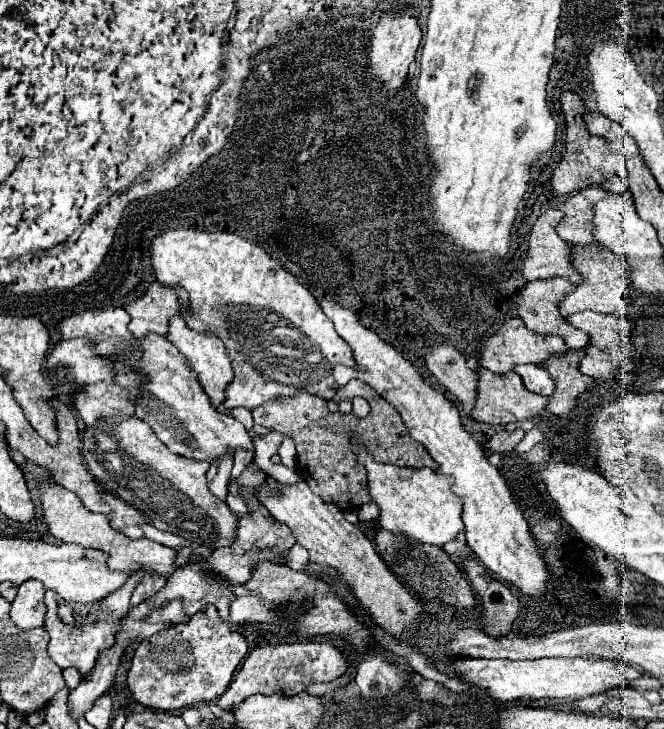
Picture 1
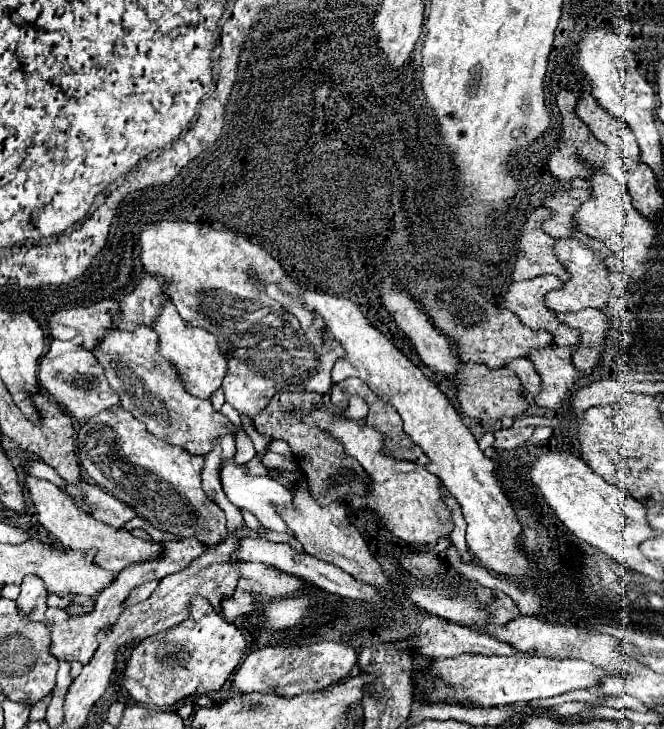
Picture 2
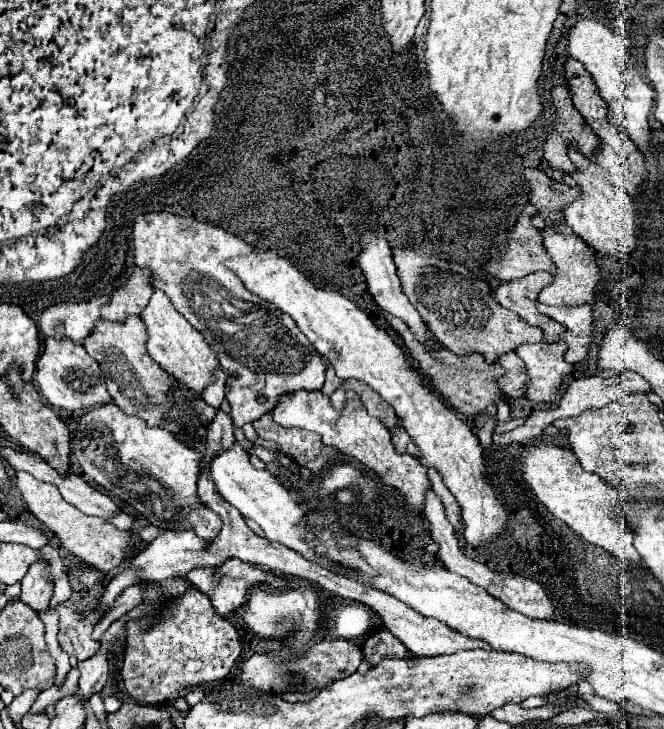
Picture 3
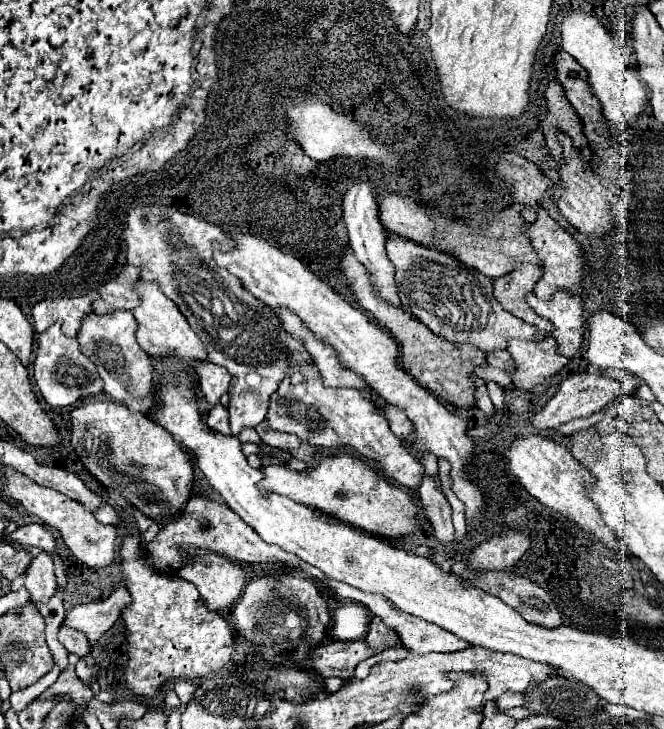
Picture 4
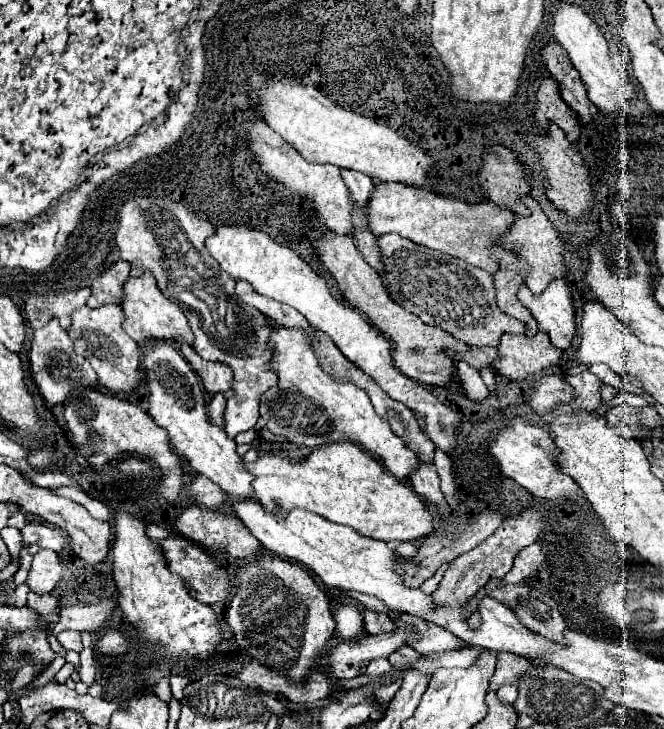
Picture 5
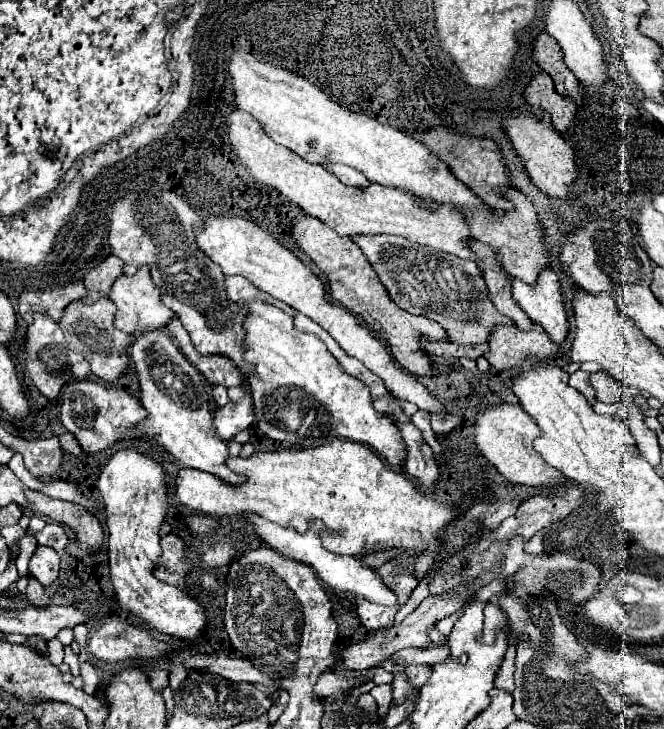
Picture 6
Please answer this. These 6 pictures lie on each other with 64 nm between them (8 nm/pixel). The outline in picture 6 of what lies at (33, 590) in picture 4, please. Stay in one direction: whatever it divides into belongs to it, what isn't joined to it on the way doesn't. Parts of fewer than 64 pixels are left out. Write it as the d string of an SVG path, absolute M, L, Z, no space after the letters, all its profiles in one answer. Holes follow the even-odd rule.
M36 546L30 558L30 574L42 584L48 586L56 580L60 570L60 556L48 546Z

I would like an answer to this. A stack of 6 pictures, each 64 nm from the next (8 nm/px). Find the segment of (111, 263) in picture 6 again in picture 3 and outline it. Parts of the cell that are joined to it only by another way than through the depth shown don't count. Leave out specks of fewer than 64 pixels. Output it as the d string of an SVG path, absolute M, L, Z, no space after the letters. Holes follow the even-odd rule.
M136 266L128 276L126 284L110 292L110 300L100 308L102 310L100 316L104 320L124 320L130 314L138 316L148 304L152 294L152 286L148 278L150 272L146 268Z

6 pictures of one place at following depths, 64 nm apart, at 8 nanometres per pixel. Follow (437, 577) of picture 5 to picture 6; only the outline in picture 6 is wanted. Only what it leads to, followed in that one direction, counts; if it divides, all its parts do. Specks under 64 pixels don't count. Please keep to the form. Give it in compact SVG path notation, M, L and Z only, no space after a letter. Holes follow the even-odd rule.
M421 580L419 582L418 586L412 591L407 602L399 608L398 612L396 613L393 625L383 628L381 630L382 632L387 631L389 628L395 625L400 625L402 621L404 621L404 618L406 618L410 612L415 610L420 602L429 596L428 584L430 584L430 580Z

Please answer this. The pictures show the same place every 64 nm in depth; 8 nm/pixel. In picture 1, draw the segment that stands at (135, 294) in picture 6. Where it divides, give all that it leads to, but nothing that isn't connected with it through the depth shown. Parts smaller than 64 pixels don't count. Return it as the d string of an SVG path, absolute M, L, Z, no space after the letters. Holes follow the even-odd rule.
M172 316L172 320L168 320L166 338L188 360L192 372L196 372L196 378L200 380L200 386L208 394L212 406L218 406L220 402L224 402L224 388L234 378L234 372L232 372L232 364L230 364L230 358L228 358L228 352L224 348L222 340L218 340L216 336L206 334L206 332L194 332L194 330L190 330L180 316Z

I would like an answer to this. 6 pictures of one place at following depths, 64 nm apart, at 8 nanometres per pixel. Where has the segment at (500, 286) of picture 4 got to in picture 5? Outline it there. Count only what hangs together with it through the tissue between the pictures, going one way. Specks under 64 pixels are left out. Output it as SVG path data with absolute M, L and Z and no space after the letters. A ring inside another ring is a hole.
M500 246L492 248L492 258L500 264L498 272L492 274L494 288L496 288L496 298L498 298L498 306L502 308L504 314L520 320L528 328L526 334L536 334L538 332L536 320L532 318L532 314L516 298L516 290L524 284L520 272L522 272L522 268L526 264L520 262L520 260L516 260L514 254L504 252Z

